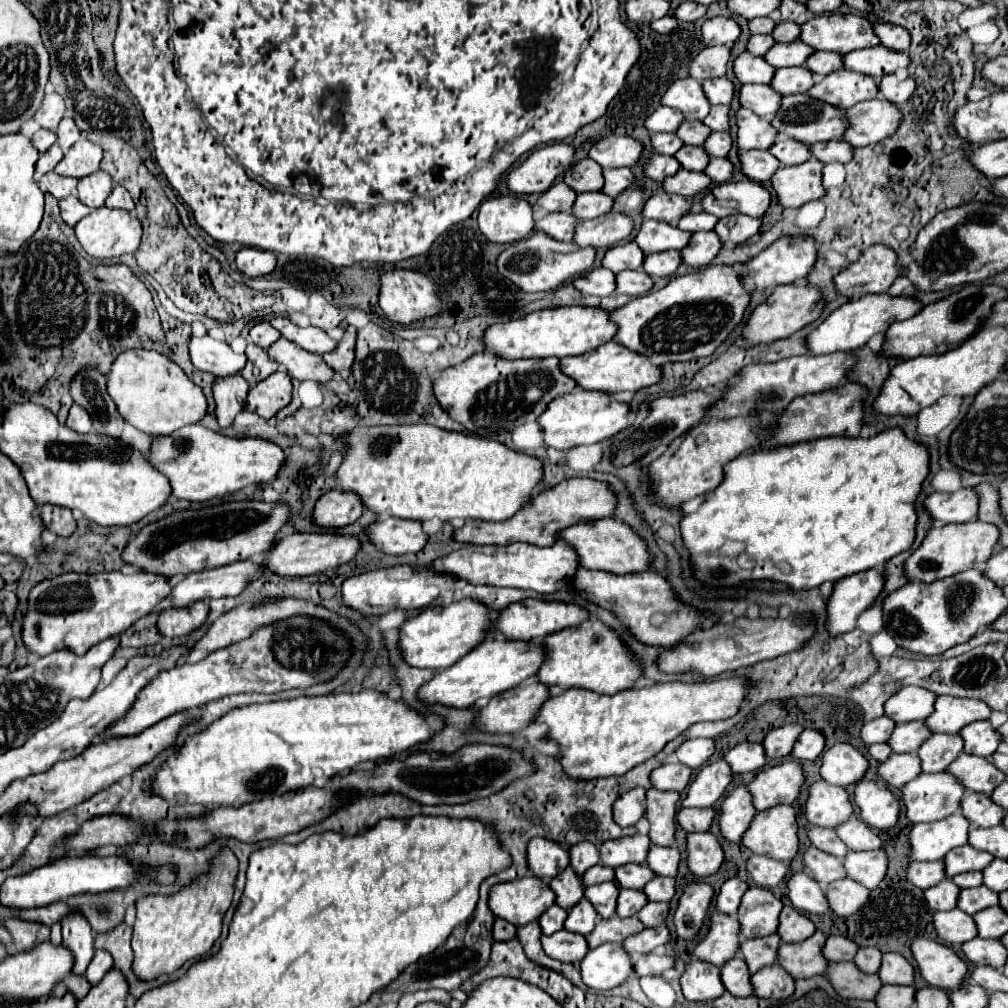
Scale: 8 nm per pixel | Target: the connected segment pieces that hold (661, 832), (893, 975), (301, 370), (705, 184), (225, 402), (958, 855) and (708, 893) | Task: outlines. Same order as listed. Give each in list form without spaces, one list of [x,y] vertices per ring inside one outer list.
[[[647,789],[645,819],[649,821],[649,839],[661,847],[675,845],[675,813],[679,793]]]
[[[885,953],[879,969],[879,979],[891,985],[913,985],[913,967],[911,963],[897,953]]]
[[[285,337],[277,339],[267,349],[267,353],[273,361],[281,363],[287,369],[289,377],[293,379],[299,379],[299,381],[309,379],[317,383],[327,383],[333,377],[333,369],[329,369],[329,365],[325,365],[325,361],[319,355],[297,347]]]
[[[677,171],[673,177],[667,177],[661,183],[661,189],[665,193],[681,195],[681,197],[693,197],[705,189],[709,189],[711,179],[705,173],[693,173],[693,171]]]
[[[241,375],[233,377],[217,377],[213,381],[213,399],[215,399],[215,415],[223,429],[233,425],[235,415],[245,407],[249,385]]]
[[[961,845],[957,849],[951,849],[943,863],[945,863],[945,875],[949,879],[953,879],[957,873],[967,873],[967,871],[975,871],[975,869],[985,869],[995,857],[991,853],[985,851],[977,851],[971,845]]]
[[[695,881],[685,887],[683,895],[679,897],[677,911],[673,915],[675,933],[681,939],[693,939],[699,933],[699,929],[703,927],[707,909],[711,905],[713,893],[715,893],[713,887],[703,881]]]

